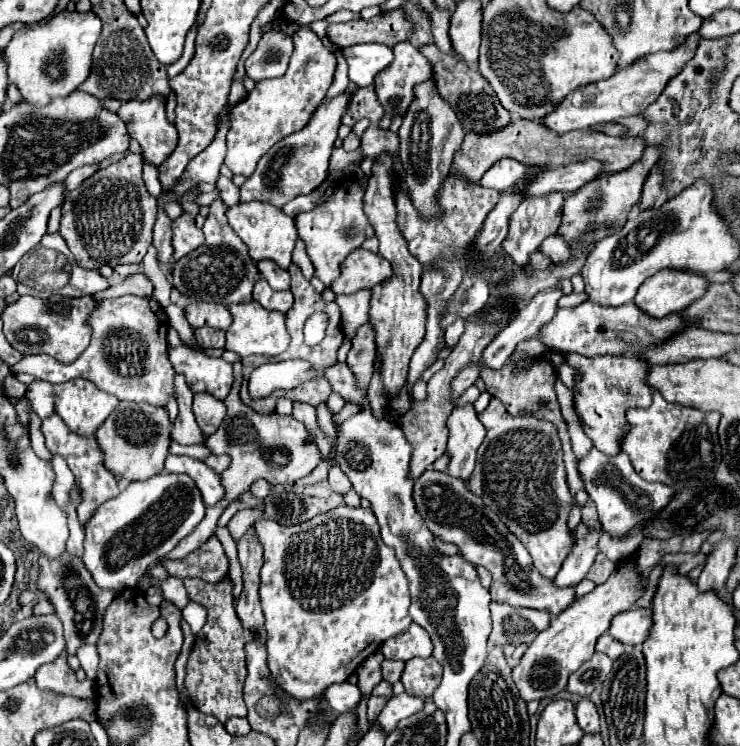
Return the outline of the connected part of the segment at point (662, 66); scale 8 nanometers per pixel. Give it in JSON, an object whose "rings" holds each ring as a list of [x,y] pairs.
{"rings":[[[688,38],[682,46],[678,46],[678,50],[648,54],[648,56],[636,60],[632,66],[618,70],[608,80],[580,86],[572,94],[568,94],[560,102],[560,106],[552,114],[542,118],[540,122],[556,134],[566,134],[572,130],[586,130],[586,128],[600,124],[600,122],[612,122],[622,116],[640,114],[644,108],[648,108],[652,102],[656,102],[660,92],[668,84],[668,80],[672,76],[676,76],[680,72],[680,68],[684,66],[684,62],[688,62],[692,58],[694,48],[696,48],[696,42],[692,38]]]}

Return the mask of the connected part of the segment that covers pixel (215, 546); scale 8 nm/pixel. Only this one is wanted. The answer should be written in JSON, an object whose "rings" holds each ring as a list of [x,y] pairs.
{"rings":[[[210,536],[200,548],[190,552],[186,558],[162,560],[164,570],[176,578],[200,578],[206,582],[220,582],[228,574],[228,558],[216,536]]]}

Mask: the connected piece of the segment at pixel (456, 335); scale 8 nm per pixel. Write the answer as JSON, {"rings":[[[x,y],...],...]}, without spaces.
{"rings":[[[456,322],[456,324],[452,324],[452,326],[448,326],[448,330],[446,330],[446,348],[454,348],[456,346],[456,342],[460,340],[460,334],[464,332],[464,322]]]}

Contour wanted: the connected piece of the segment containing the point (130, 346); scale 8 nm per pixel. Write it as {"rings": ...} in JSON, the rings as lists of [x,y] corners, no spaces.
{"rings":[[[120,296],[114,300],[102,300],[92,310],[88,326],[92,330],[90,346],[72,364],[60,364],[52,356],[34,354],[24,356],[24,360],[18,362],[12,372],[26,372],[36,380],[46,380],[52,384],[86,378],[94,382],[100,390],[116,396],[118,400],[148,402],[162,408],[166,408],[166,404],[176,398],[174,370],[168,360],[166,342],[168,318],[154,298]]]}

